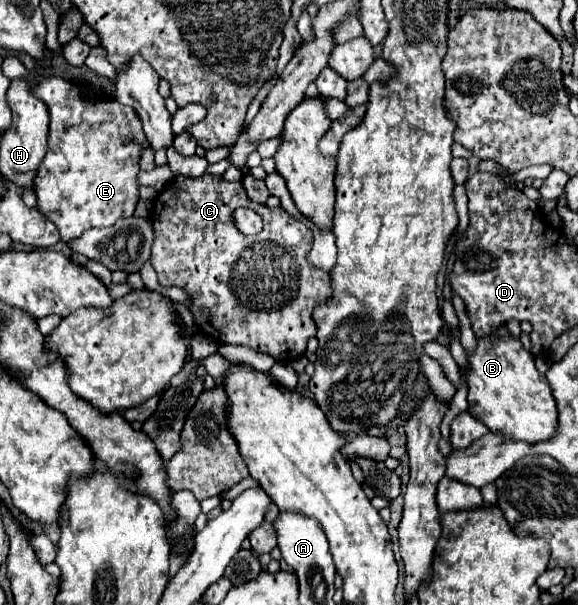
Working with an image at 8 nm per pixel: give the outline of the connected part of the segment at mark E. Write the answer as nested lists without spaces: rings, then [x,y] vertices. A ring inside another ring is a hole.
[[[55,76],[41,78],[33,86],[33,94],[41,102],[45,102],[49,110],[49,148],[35,178],[35,192],[39,200],[39,210],[59,228],[61,240],[75,240],[87,228],[107,228],[113,226],[125,214],[133,214],[135,204],[139,200],[139,152],[143,146],[149,146],[137,112],[115,100],[107,102],[109,110],[89,110],[89,102],[81,98],[81,88]],[[77,104],[85,106],[87,110],[75,110]]]

